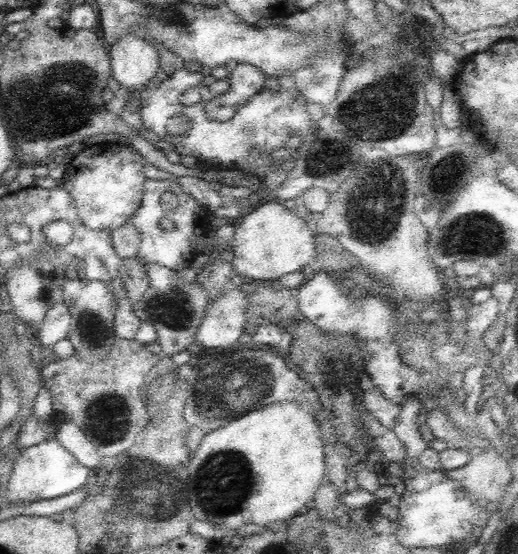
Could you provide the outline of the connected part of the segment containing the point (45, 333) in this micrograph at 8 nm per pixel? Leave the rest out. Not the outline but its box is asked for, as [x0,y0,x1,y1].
[38,302,71,351]

